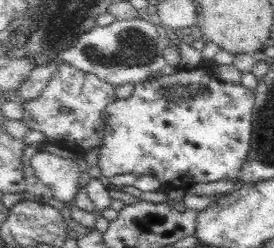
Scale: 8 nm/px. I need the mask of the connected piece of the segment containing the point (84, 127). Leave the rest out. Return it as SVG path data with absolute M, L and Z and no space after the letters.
M61 64L37 97L22 101L22 121L29 130L44 133L47 141L57 141L63 147L87 152L102 144L105 127L101 114L115 100L114 86L101 81L95 74L79 72L67 64Z

